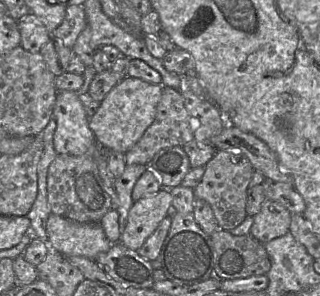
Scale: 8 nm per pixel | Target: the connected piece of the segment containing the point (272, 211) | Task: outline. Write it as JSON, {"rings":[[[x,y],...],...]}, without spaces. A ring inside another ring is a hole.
{"rings":[[[267,198],[254,216],[250,235],[263,244],[289,232],[291,213],[279,202]]]}

